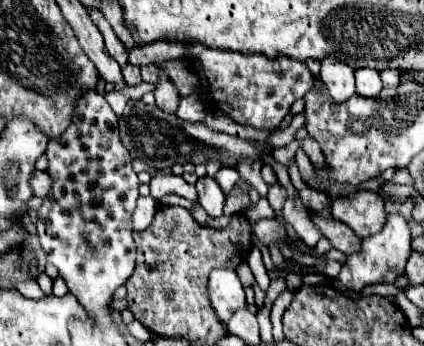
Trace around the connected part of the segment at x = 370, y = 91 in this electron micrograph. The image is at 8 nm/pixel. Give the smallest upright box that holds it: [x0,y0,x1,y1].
[356,69,382,97]

